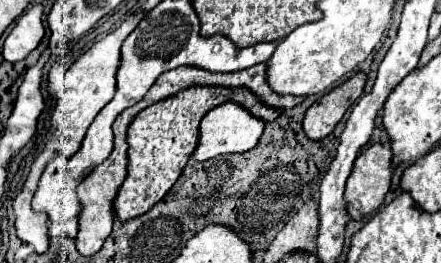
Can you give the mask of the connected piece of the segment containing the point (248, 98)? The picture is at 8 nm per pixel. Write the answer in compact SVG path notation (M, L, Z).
M193 85L185 91L157 101L151 107L143 109L127 131L127 145L129 145L129 167L127 167L127 179L119 189L117 199L113 201L117 219L127 221L137 215L143 215L149 211L157 201L165 197L165 193L173 187L173 183L179 179L183 167L191 159L191 153L197 149L199 141L199 123L211 111L213 107L225 103L225 101L237 101L249 109L255 117L261 117L263 121L273 121L281 115L281 109L273 109L259 101L257 95L253 95L249 89L241 87L239 91L231 91L229 87L213 87L213 85Z

